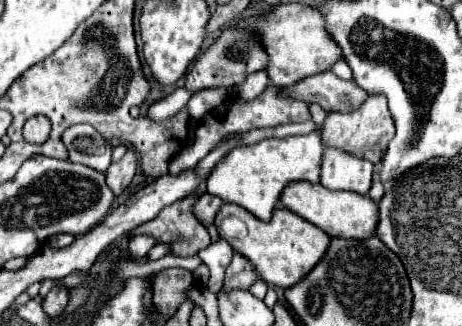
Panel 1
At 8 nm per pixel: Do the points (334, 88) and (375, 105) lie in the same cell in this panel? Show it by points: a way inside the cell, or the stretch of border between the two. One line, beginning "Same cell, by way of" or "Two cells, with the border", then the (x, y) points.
Two cells, with the border (327, 113), (348, 113), (356, 111), (357, 109), (361, 108), (361, 105), (363, 105), (364, 100), (368, 99), (368, 94)

